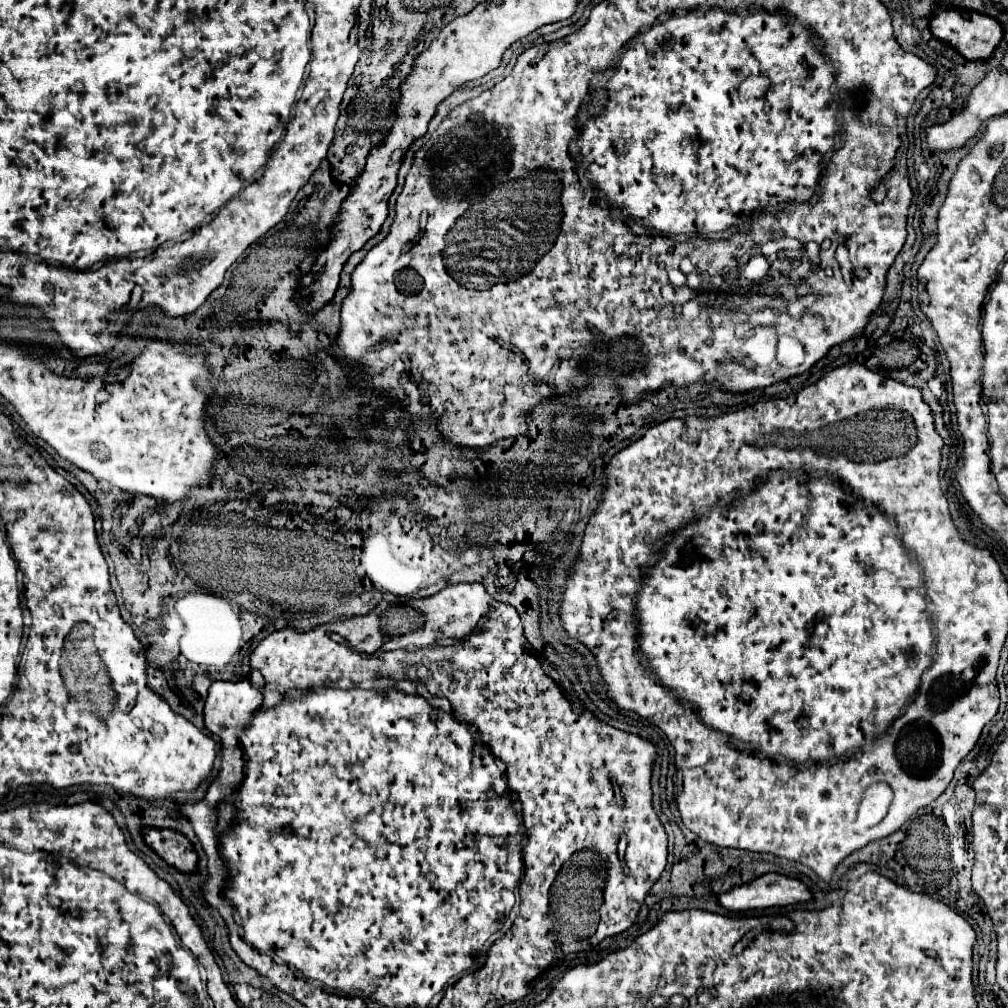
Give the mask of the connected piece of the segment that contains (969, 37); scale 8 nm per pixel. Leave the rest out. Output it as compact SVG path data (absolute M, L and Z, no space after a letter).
M938 8L930 20L930 30L936 38L940 38L942 42L950 44L952 48L956 48L964 58L968 60L988 60L996 46L1000 44L1002 38L1002 30L1000 24L984 14L976 14L976 12L964 12L964 10L950 10L950 8Z

